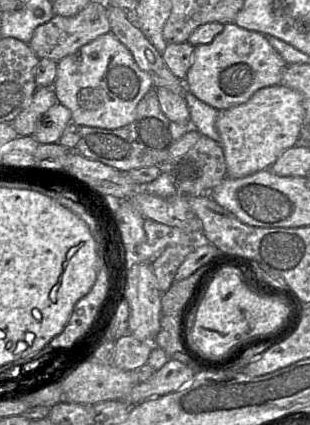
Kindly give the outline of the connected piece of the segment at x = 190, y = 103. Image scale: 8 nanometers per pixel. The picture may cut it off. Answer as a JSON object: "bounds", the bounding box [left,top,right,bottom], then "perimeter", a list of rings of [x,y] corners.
{"bounds":[184,90,221,145],"perimeter":[[[188,90],[184,97],[190,113],[191,127],[221,145],[221,138],[216,129],[220,111],[204,103]]]}

